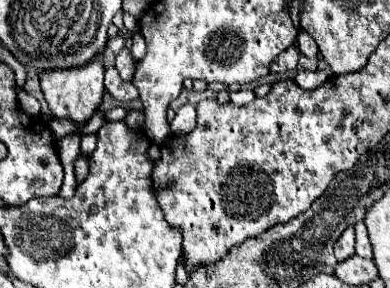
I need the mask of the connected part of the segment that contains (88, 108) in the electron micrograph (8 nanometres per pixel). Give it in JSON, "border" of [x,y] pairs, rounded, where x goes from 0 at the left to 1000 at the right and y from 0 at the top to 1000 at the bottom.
{"border":[[[259,184],[249,198],[238,198],[228,219],[208,226],[208,233],[105,253],[100,260],[105,309],[110,309],[115,351],[126,358],[126,378],[136,385],[136,399],[141,406],[182,406],[187,420],[213,434],[238,399],[238,385],[249,378],[249,365],[259,358],[259,337],[269,323],[264,253],[269,253],[269,233],[264,233],[264,191]]]}

